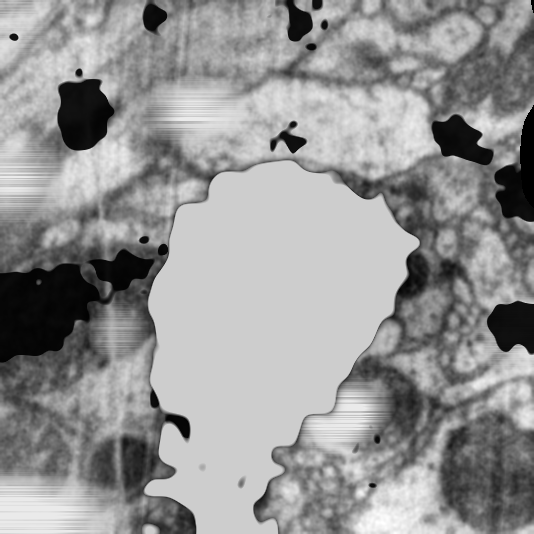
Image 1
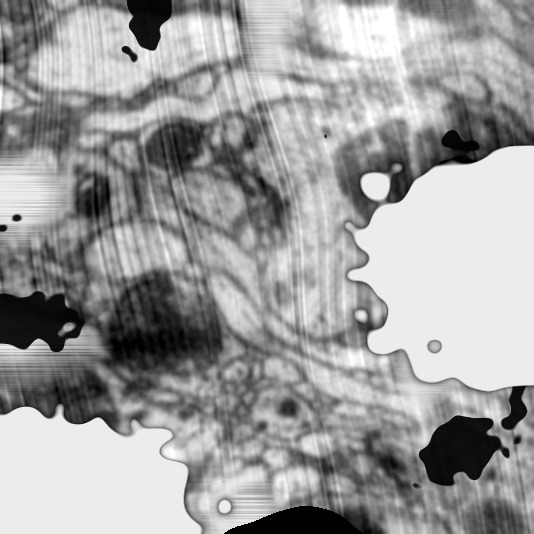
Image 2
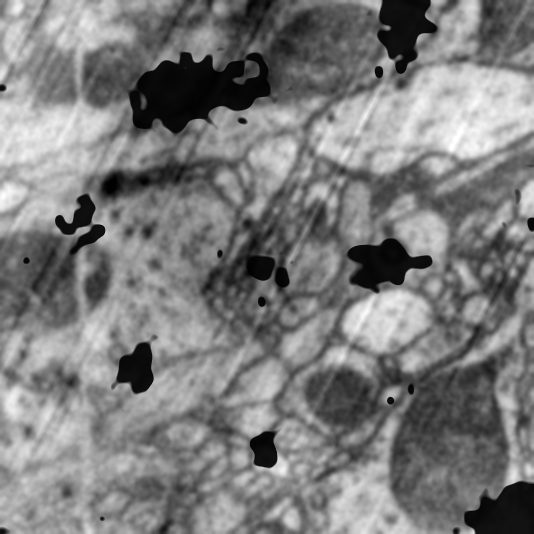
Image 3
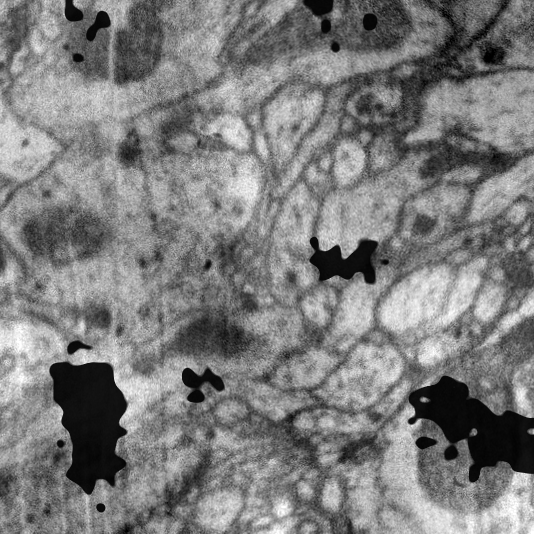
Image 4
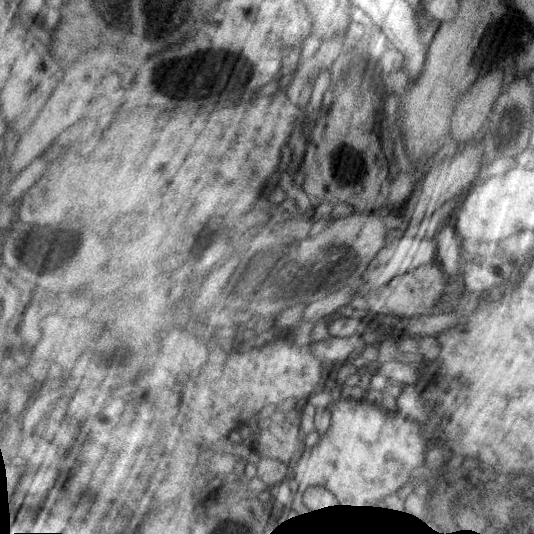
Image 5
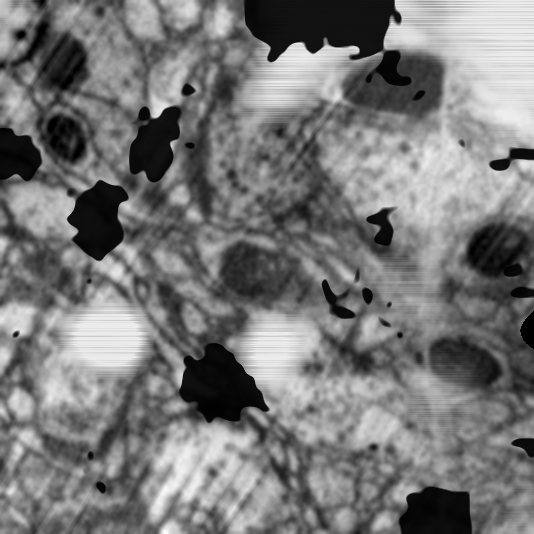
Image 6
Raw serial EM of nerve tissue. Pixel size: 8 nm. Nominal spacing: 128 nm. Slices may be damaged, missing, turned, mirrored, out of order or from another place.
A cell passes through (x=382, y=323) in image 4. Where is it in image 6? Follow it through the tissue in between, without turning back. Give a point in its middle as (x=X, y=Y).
(x=41, y=210)

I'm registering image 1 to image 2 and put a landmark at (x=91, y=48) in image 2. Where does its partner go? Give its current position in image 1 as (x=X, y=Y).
(x=414, y=124)

